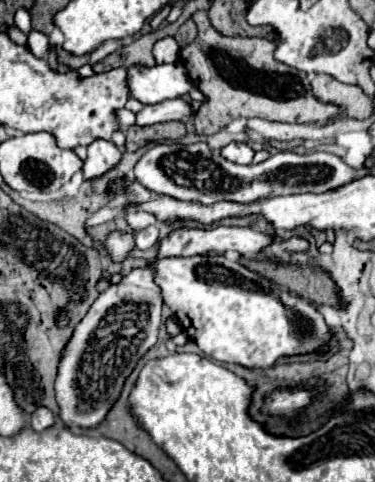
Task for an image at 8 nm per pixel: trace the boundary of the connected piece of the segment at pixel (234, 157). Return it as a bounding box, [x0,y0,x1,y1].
[221,142,255,164]

